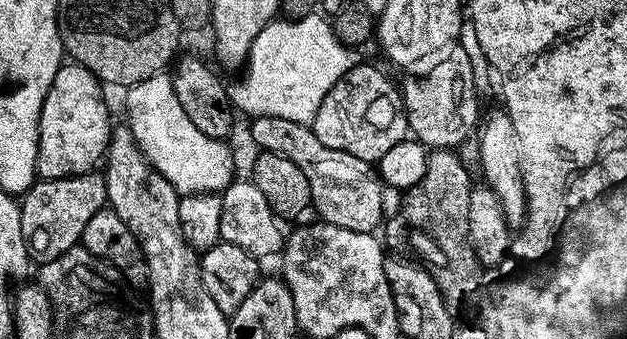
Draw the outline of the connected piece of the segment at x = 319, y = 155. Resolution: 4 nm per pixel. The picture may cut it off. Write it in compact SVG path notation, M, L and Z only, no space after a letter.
M278 116L254 117L249 123L249 134L262 151L282 154L303 176L307 176L307 188L312 209L317 209L316 217L322 222L330 222L351 232L373 234L376 226L383 222L382 183L378 181L370 163L351 156L351 152L339 152L327 148L313 134L312 125L295 123Z

